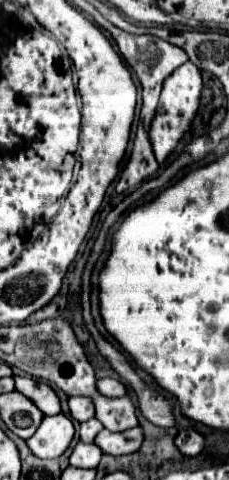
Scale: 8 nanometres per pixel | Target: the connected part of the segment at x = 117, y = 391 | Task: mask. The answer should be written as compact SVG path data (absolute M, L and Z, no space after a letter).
M103 378L97 382L97 390L103 394L103 396L109 396L109 398L119 398L119 396L125 396L125 386L115 380L115 378Z

